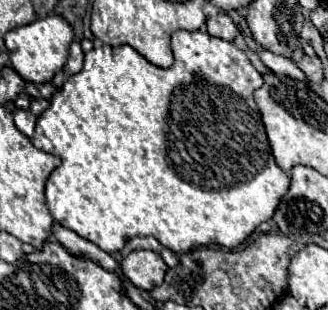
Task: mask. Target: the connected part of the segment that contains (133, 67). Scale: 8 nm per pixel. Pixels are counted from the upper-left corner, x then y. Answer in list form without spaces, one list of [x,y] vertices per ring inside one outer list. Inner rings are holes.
[[[174,31],[172,33],[172,53],[174,53],[174,65],[168,69],[160,69],[156,65],[150,65],[138,51],[134,51],[130,45],[122,47],[94,47],[84,57],[84,67],[76,75],[72,75],[62,89],[54,93],[50,99],[50,107],[38,117],[36,131],[32,137],[32,145],[58,155],[62,159],[60,167],[52,171],[52,177],[48,177],[46,183],[46,203],[52,213],[52,217],[66,229],[72,229],[80,237],[96,243],[106,253],[120,251],[128,239],[132,237],[144,237],[152,235],[156,237],[164,247],[168,247],[174,253],[188,253],[190,249],[204,247],[204,245],[220,245],[228,249],[236,249],[246,237],[264,221],[270,221],[280,199],[286,195],[290,187],[290,177],[276,165],[270,143],[266,139],[264,123],[260,117],[260,111],[254,103],[252,93],[262,87],[262,75],[254,69],[250,59],[242,49],[238,49],[234,43],[216,39],[208,35],[206,31]]]

